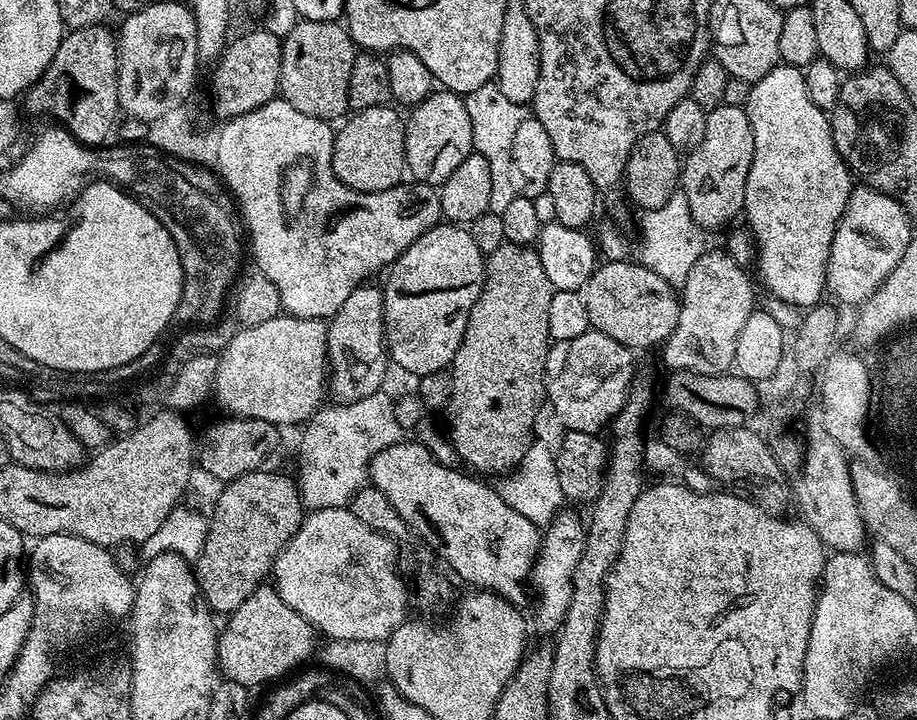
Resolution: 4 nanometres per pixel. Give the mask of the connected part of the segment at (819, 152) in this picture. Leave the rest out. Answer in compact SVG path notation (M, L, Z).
M777 64L766 78L749 87L746 111L754 130L754 162L750 162L750 174L746 178L742 216L748 219L746 228L754 241L754 265L760 271L761 282L782 303L807 310L821 303L825 295L831 243L853 192L854 177L834 146L832 125L825 109L814 106L810 94L806 94L801 69Z

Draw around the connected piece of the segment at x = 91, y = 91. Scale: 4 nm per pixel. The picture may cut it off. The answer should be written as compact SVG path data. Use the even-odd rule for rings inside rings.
M95 24L71 29L62 38L50 66L42 78L26 93L28 108L53 116L53 121L67 128L82 144L100 146L108 135L113 135L121 115L118 98L118 40L108 26Z

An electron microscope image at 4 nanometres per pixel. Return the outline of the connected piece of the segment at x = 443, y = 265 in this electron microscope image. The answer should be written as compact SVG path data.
M441 222L433 224L430 230L426 230L421 234L410 247L401 254L401 256L392 263L391 268L387 269L386 275L383 277L382 291L384 294L384 338L388 342L388 355L391 363L402 366L405 370L417 377L428 374L434 374L436 371L445 371L451 365L454 354L458 354L458 346L462 342L462 334L466 334L466 322L470 318L470 310L474 306L474 302L478 302L480 291L484 285L484 262L486 253L478 246L478 242L472 237L471 231L467 227L459 224L449 224Z

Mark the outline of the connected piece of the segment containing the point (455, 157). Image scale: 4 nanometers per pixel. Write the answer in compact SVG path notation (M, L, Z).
M433 90L421 104L414 105L407 113L404 137L406 168L411 179L433 186L446 182L451 172L474 151L465 97L458 92Z

